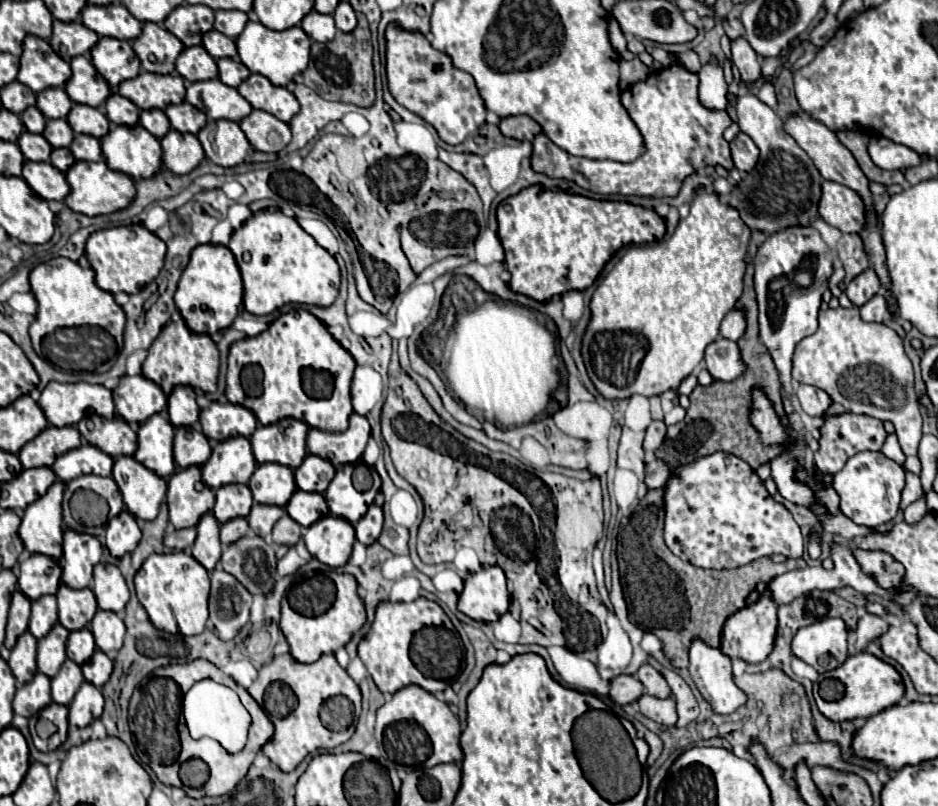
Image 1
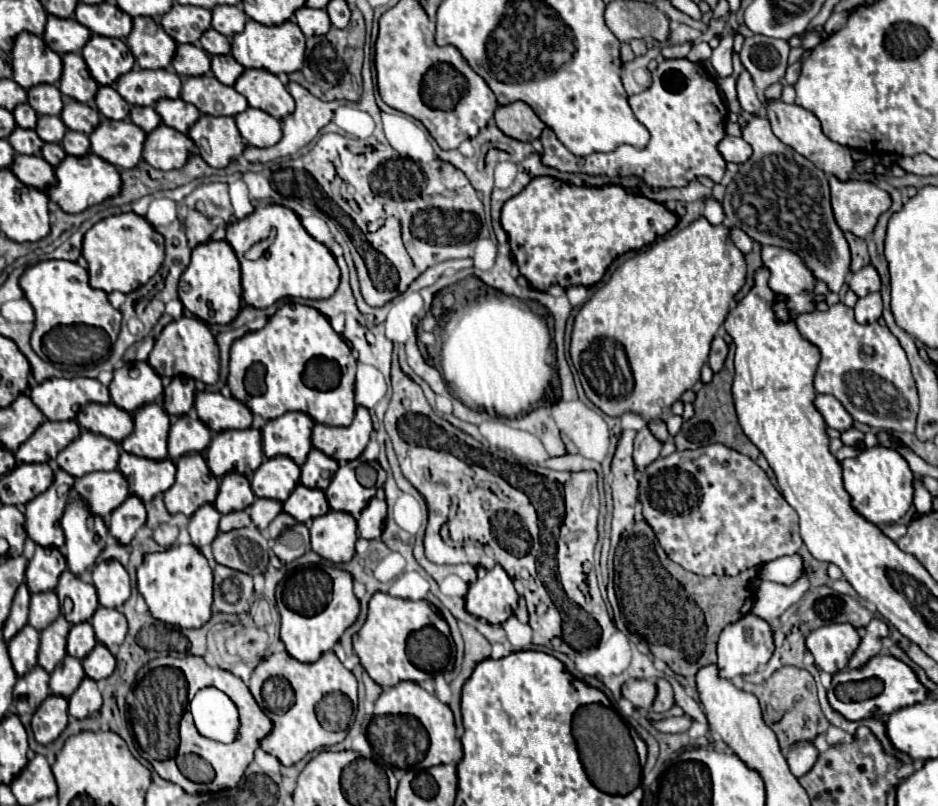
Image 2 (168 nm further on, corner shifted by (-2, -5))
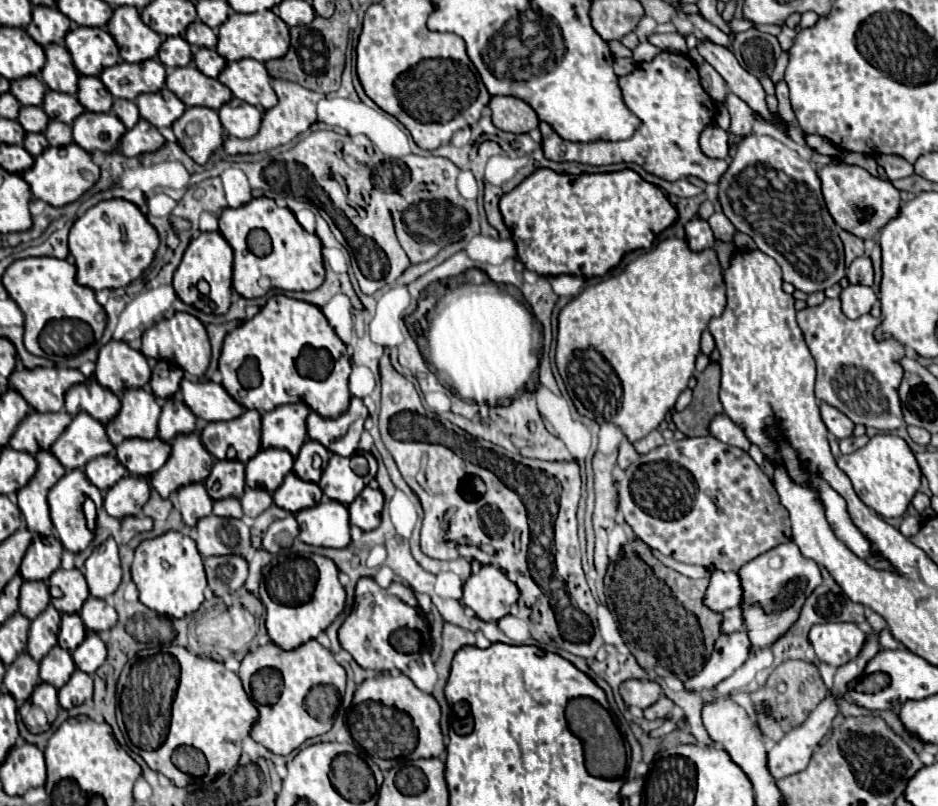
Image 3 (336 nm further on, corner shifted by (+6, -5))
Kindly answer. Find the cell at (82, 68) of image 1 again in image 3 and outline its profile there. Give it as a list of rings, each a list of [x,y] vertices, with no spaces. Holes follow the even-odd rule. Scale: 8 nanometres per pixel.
[[[49,44],[45,48],[45,56],[47,56],[47,62],[41,70],[43,82],[55,92],[77,94],[79,72],[75,70],[75,64],[71,62],[71,54],[67,54],[67,48],[59,44]]]

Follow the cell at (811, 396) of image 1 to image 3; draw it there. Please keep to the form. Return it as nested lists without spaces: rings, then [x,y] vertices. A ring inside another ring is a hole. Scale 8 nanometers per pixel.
[[[819,402],[819,408],[821,408],[821,418],[823,418],[827,430],[829,430],[837,440],[851,436],[855,424],[853,424],[845,414],[839,414],[839,410],[835,410],[833,406],[827,406],[827,402]]]

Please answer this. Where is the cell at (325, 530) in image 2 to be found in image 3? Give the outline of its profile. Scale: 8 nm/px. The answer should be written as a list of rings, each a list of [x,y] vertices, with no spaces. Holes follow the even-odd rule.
[[[321,500],[317,506],[295,514],[299,522],[299,538],[305,544],[321,548],[347,548],[349,538],[349,512],[347,506],[335,500]]]

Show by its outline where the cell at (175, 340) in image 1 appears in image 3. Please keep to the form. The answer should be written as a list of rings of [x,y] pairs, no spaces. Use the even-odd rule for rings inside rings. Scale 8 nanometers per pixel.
[[[177,312],[173,318],[161,320],[159,324],[151,326],[149,330],[145,330],[141,352],[143,352],[145,358],[167,360],[167,362],[179,366],[181,370],[185,370],[185,372],[201,378],[207,372],[207,368],[209,368],[211,344],[209,344],[205,326],[195,316],[185,314],[185,312]]]

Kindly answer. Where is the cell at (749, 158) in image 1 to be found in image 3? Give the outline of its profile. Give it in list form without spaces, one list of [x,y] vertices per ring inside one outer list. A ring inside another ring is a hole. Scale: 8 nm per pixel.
[[[717,124],[707,126],[707,130],[701,134],[701,150],[709,158],[727,158],[729,154],[729,134],[719,128]]]

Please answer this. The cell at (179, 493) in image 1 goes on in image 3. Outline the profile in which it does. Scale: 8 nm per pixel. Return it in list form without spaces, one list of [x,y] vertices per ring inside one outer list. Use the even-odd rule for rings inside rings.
[[[181,434],[171,446],[173,452],[165,466],[151,476],[151,484],[161,498],[169,498],[183,486],[205,482],[213,466],[213,456],[203,448],[197,434]]]

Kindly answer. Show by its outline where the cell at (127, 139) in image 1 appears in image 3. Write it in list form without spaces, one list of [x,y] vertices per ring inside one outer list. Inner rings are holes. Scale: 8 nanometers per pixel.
[[[83,112],[73,124],[73,142],[79,144],[85,152],[103,152],[111,154],[119,148],[121,136],[127,132],[123,122],[109,114],[91,114]]]

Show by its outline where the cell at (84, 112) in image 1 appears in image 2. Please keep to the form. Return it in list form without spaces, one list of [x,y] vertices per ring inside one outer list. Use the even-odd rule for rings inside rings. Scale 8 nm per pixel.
[[[69,100],[61,110],[61,120],[67,128],[89,134],[99,124],[99,112],[89,104]]]

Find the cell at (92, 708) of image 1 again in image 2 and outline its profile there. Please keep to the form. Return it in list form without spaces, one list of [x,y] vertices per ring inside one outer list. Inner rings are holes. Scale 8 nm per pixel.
[[[83,678],[79,688],[69,696],[69,714],[75,718],[87,718],[101,708],[101,692],[97,682]]]

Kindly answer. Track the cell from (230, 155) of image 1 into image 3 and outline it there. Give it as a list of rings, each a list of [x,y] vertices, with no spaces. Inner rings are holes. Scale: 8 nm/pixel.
[[[187,108],[185,114],[171,128],[183,150],[201,166],[205,166],[211,154],[225,142],[219,114],[211,108]]]

